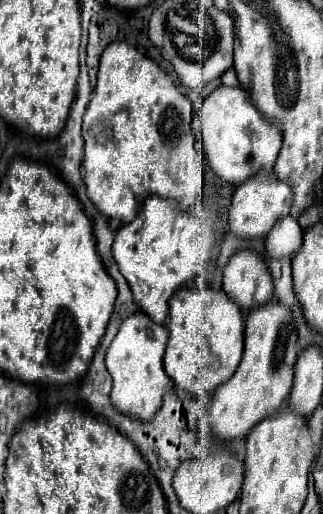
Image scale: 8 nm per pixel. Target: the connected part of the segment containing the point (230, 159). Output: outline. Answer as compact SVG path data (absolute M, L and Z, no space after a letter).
M220 86L202 104L198 114L204 134L204 150L210 168L226 182L238 186L260 170L272 170L282 146L282 128L278 122L270 122L252 104L244 88Z

